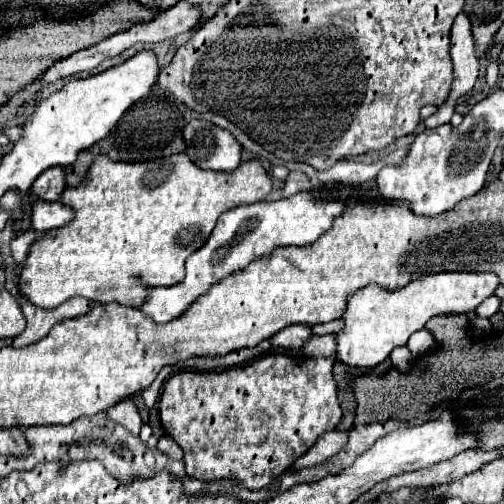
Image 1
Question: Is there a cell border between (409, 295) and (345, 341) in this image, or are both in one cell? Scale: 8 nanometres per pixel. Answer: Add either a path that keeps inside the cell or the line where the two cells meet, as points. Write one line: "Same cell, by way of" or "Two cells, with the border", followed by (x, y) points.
Same cell, by way of (375, 317)

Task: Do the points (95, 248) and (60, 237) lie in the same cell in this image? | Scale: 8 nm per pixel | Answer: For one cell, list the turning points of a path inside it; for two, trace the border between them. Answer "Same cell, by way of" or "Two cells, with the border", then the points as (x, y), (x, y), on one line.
Same cell, by way of (77, 245)

